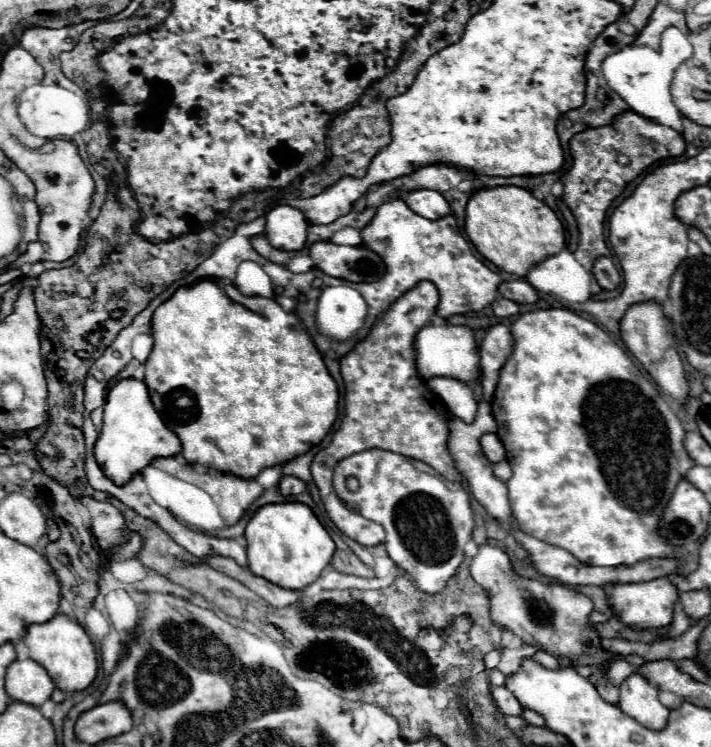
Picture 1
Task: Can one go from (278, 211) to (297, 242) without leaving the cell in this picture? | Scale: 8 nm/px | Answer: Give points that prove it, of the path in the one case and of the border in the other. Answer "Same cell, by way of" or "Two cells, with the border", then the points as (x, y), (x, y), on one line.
Same cell, by way of (283, 225), (298, 239)

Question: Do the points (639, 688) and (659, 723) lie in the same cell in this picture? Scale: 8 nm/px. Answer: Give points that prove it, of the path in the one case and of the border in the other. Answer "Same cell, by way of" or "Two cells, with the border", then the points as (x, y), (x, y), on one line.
Same cell, by way of (639, 702)

